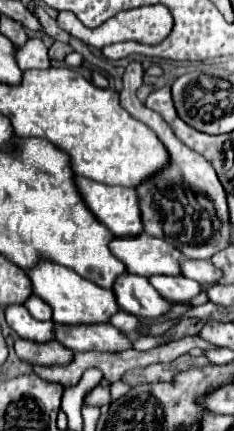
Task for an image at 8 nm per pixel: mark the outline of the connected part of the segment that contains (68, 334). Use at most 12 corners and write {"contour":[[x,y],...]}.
{"contour":[[111,323],[55,325],[71,351],[121,353],[131,341]]}

